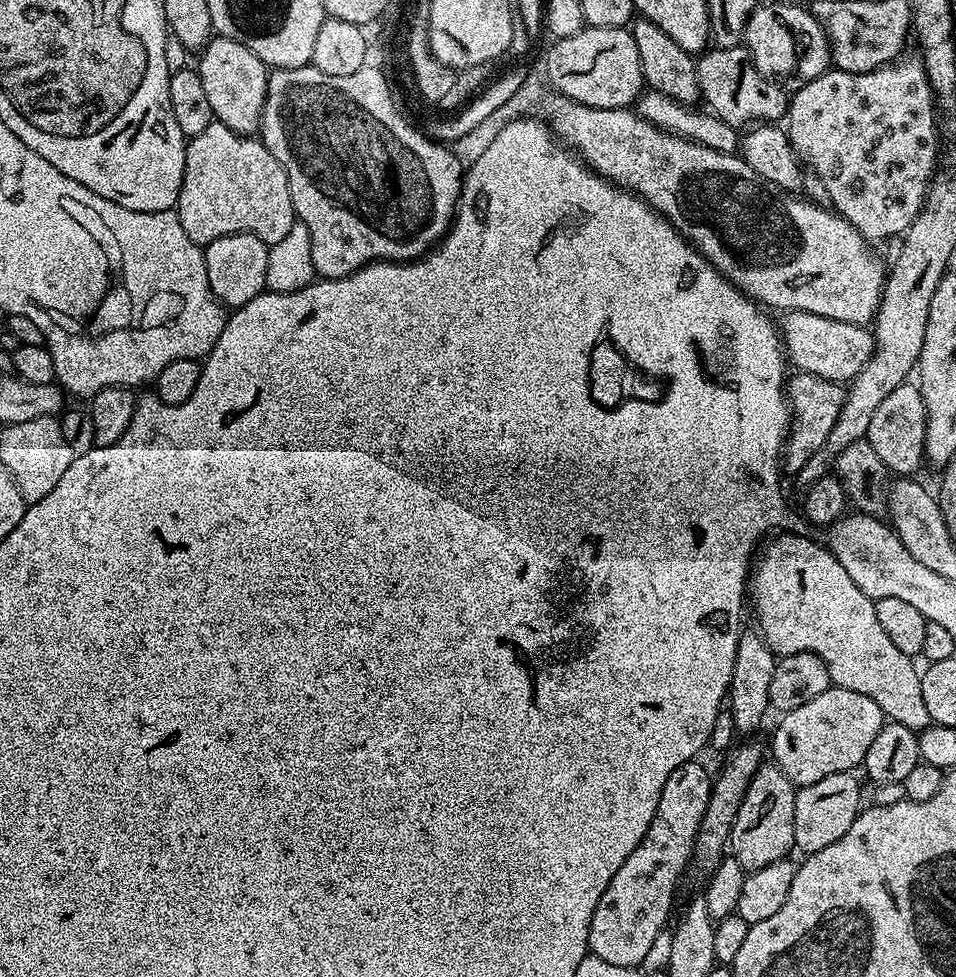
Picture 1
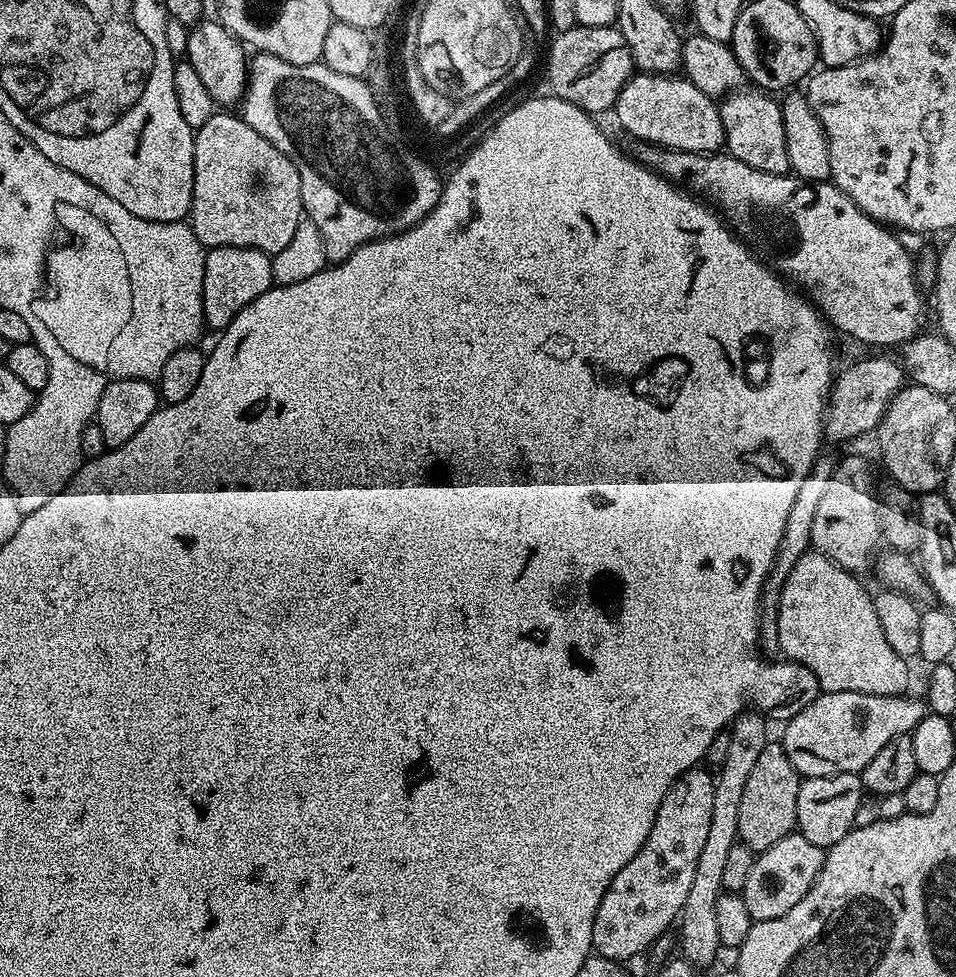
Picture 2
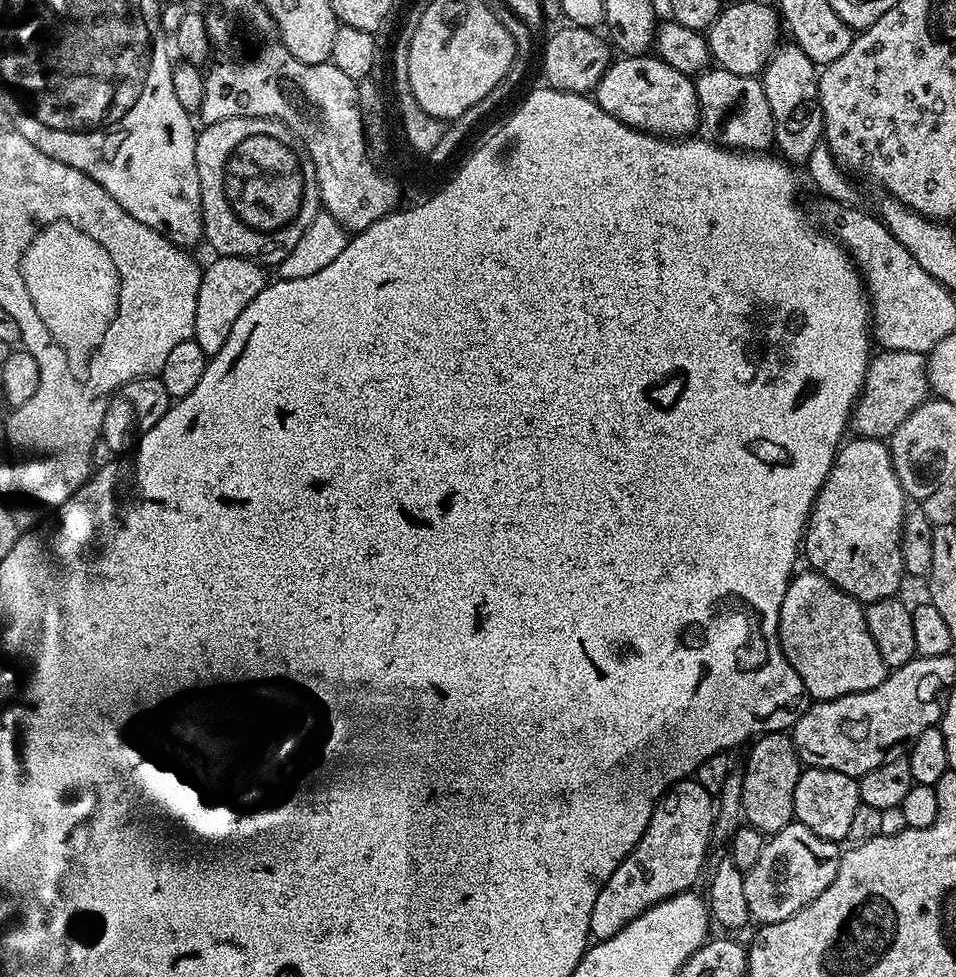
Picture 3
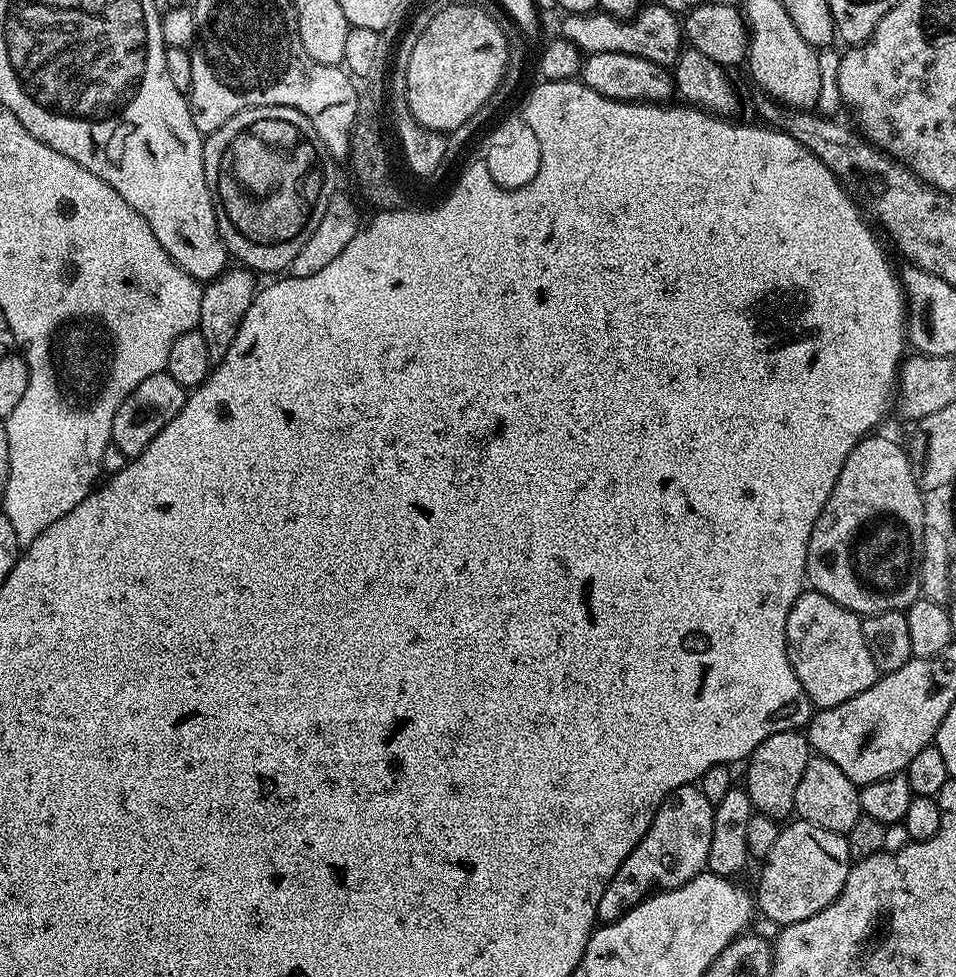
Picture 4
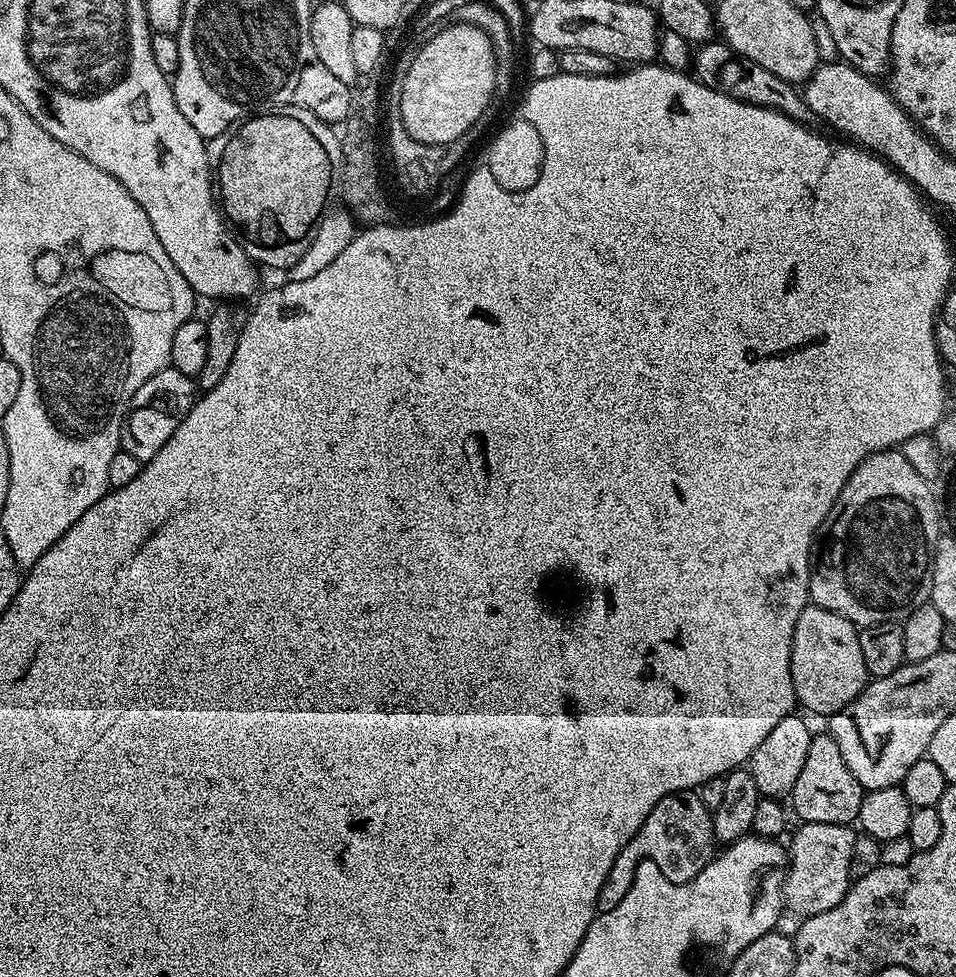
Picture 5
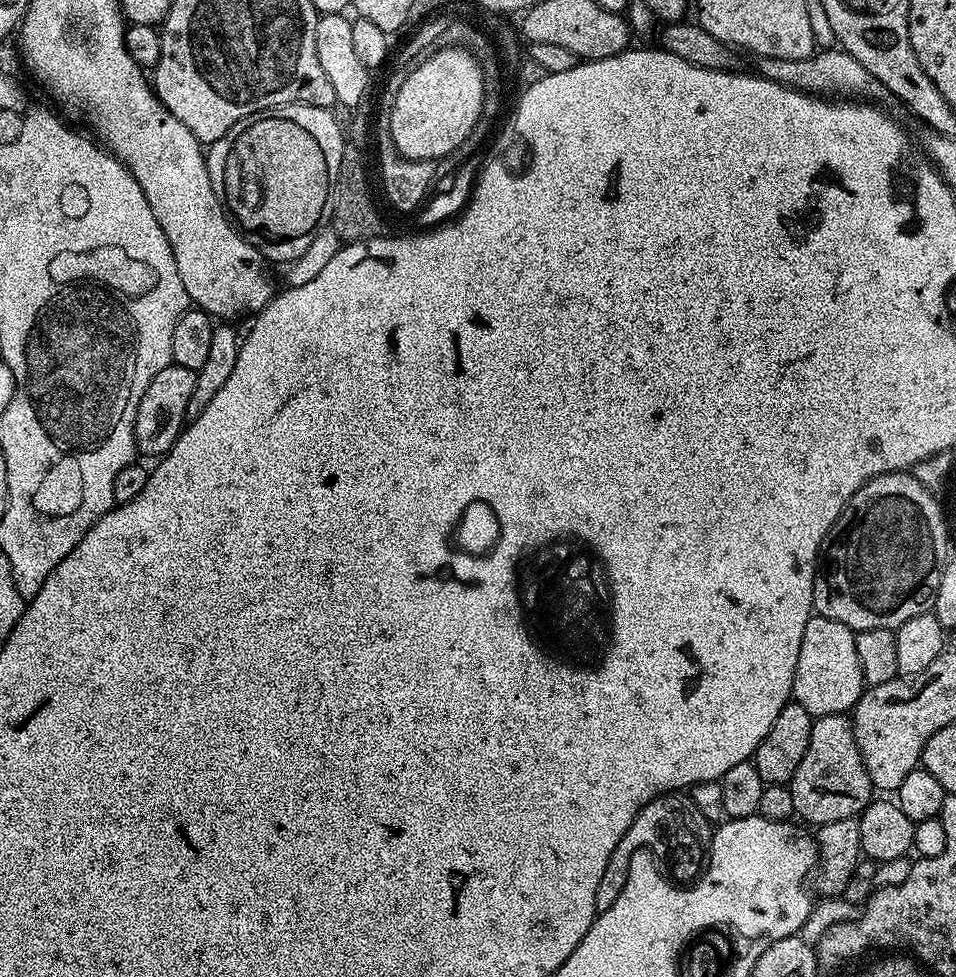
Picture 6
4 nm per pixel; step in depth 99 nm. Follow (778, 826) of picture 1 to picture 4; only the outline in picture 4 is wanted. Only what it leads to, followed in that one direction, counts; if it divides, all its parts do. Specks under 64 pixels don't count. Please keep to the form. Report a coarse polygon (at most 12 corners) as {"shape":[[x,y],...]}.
{"shape":[[770,734],[742,784],[762,816],[791,817],[810,745]]}

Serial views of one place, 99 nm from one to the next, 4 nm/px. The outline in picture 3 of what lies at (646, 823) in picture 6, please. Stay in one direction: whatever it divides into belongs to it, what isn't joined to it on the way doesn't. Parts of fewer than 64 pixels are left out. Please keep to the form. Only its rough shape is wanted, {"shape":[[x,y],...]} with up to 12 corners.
{"shape":[[673,784],[602,886],[591,939],[689,891],[713,843],[713,793]]}

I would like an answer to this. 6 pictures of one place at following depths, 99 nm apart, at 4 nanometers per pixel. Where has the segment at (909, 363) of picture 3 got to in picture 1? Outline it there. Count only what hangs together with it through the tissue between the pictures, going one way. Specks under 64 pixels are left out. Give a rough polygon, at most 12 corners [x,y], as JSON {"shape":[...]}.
{"shape":[[797,371],[782,453],[799,474],[821,451],[846,399],[839,383]]}

